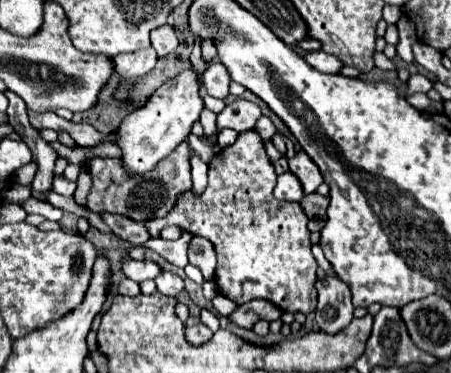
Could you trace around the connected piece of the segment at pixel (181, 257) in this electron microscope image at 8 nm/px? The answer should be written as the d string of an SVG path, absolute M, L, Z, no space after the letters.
M183 233L179 239L175 241L165 241L165 239L151 239L147 243L149 249L157 251L161 257L165 257L169 263L177 265L177 267L185 267L189 264L188 247L191 241L189 233Z

